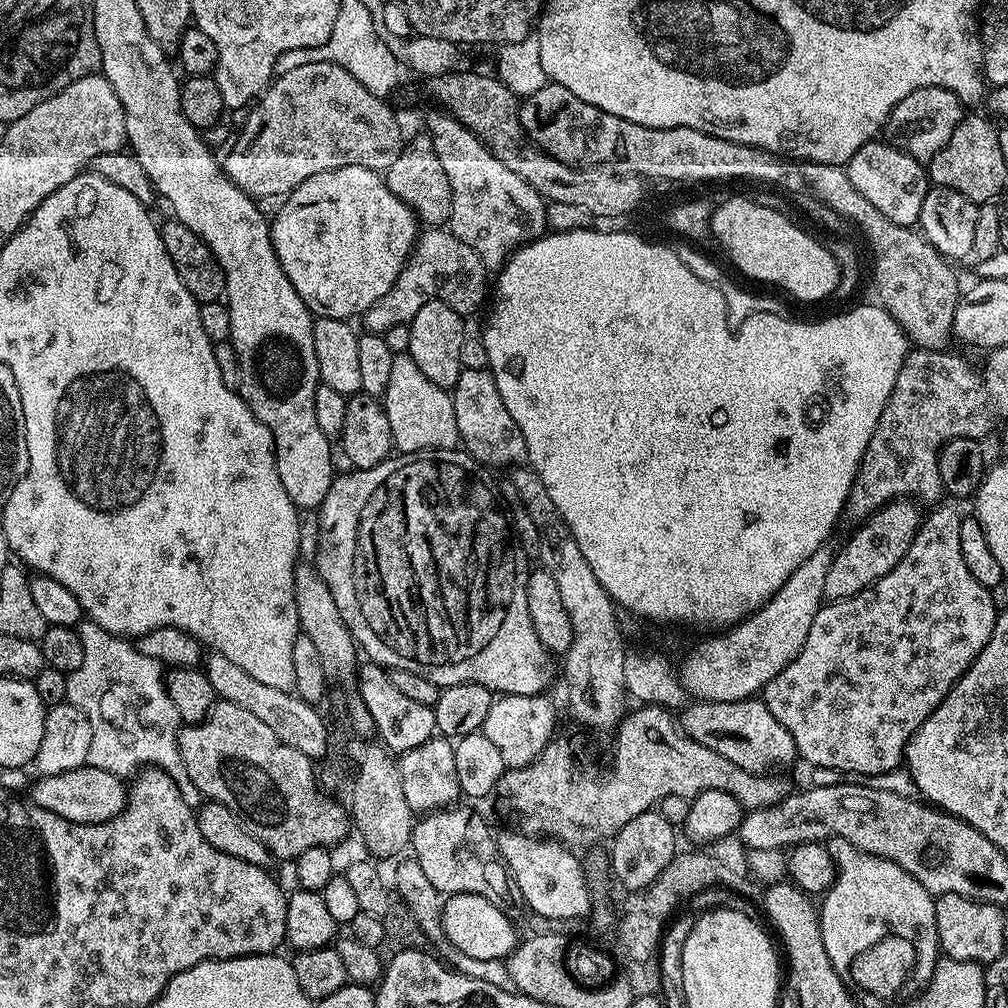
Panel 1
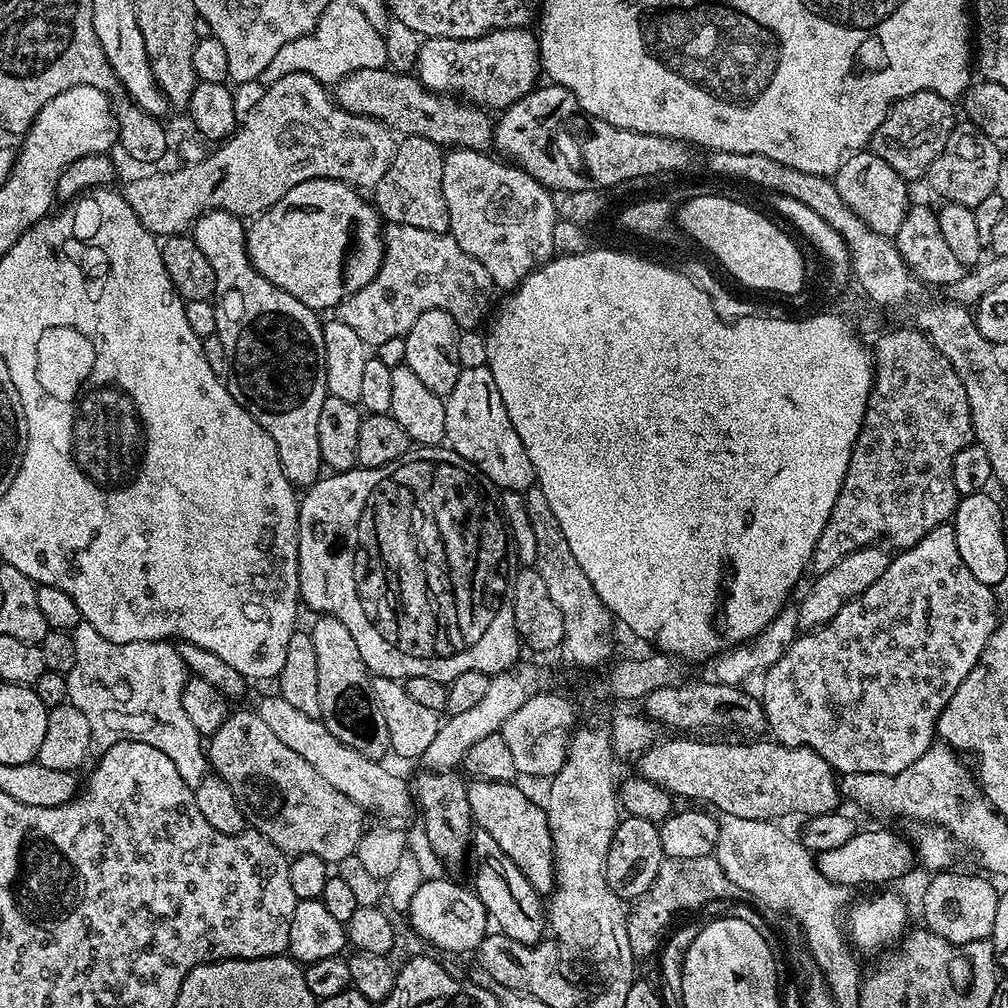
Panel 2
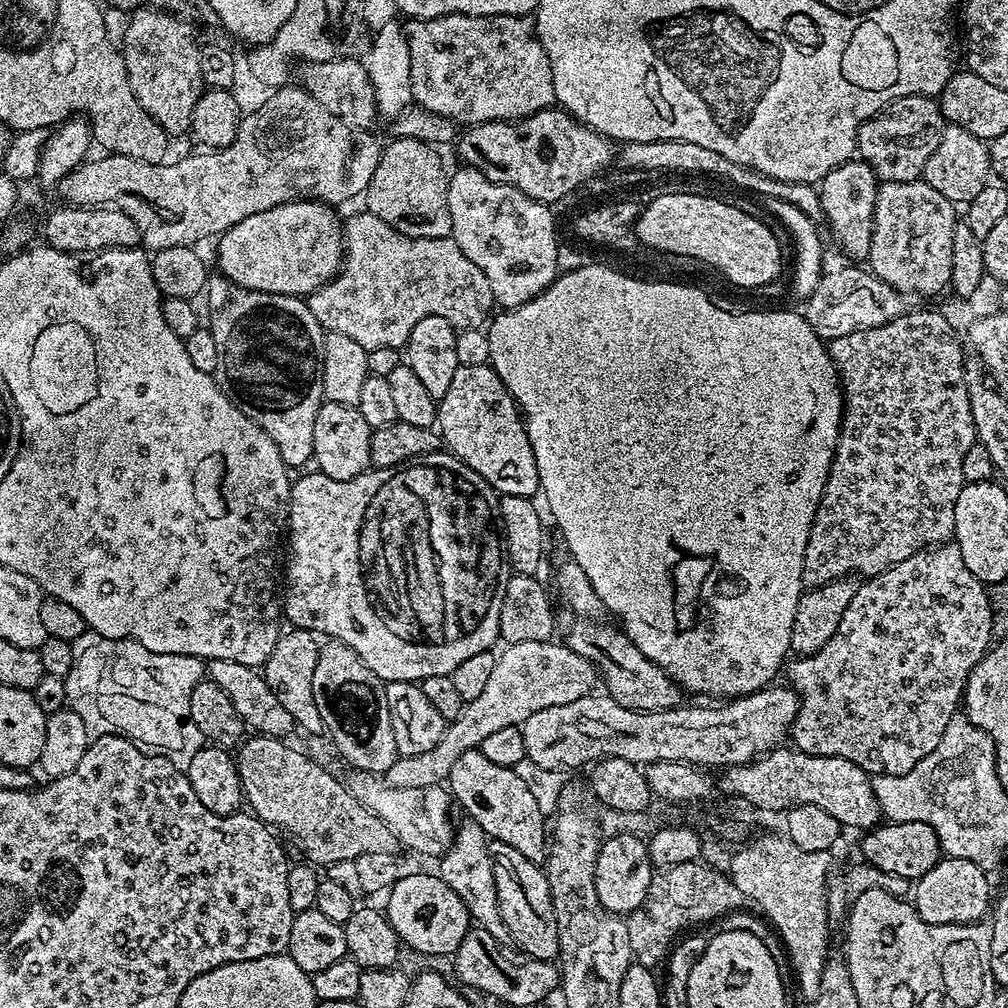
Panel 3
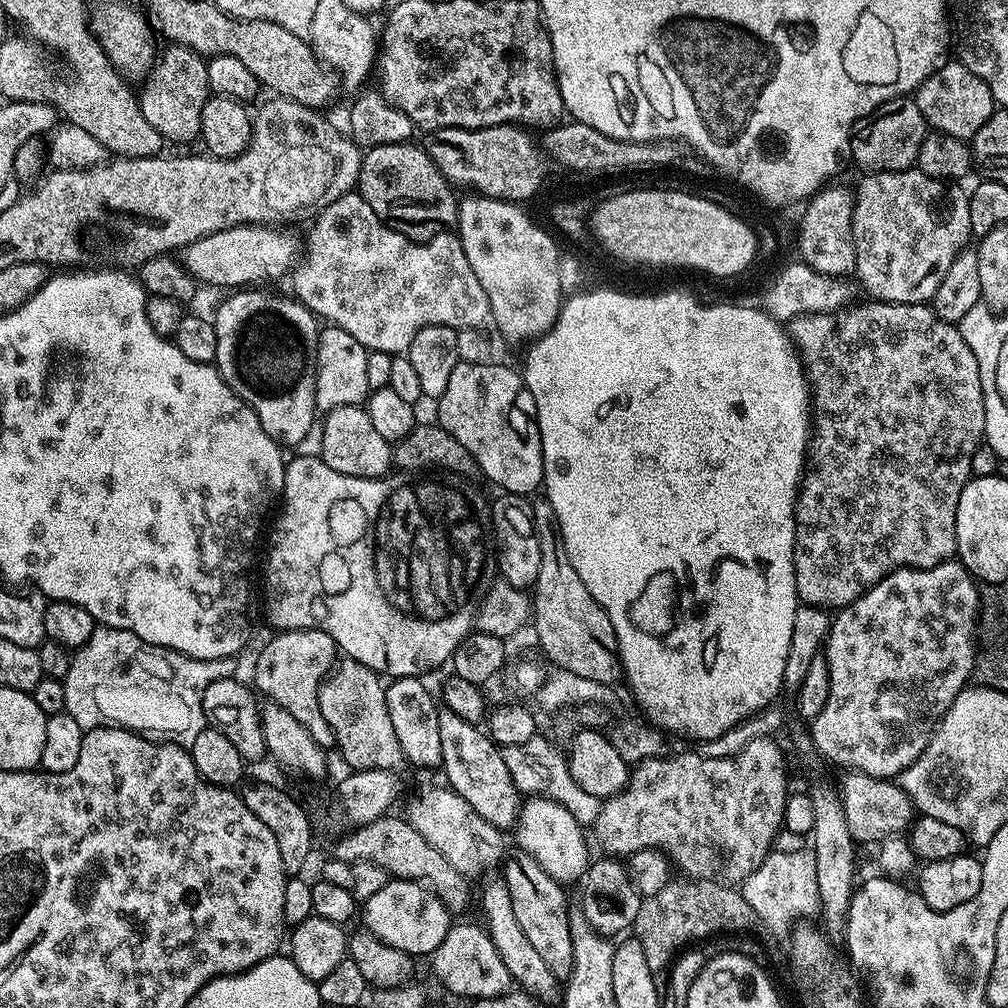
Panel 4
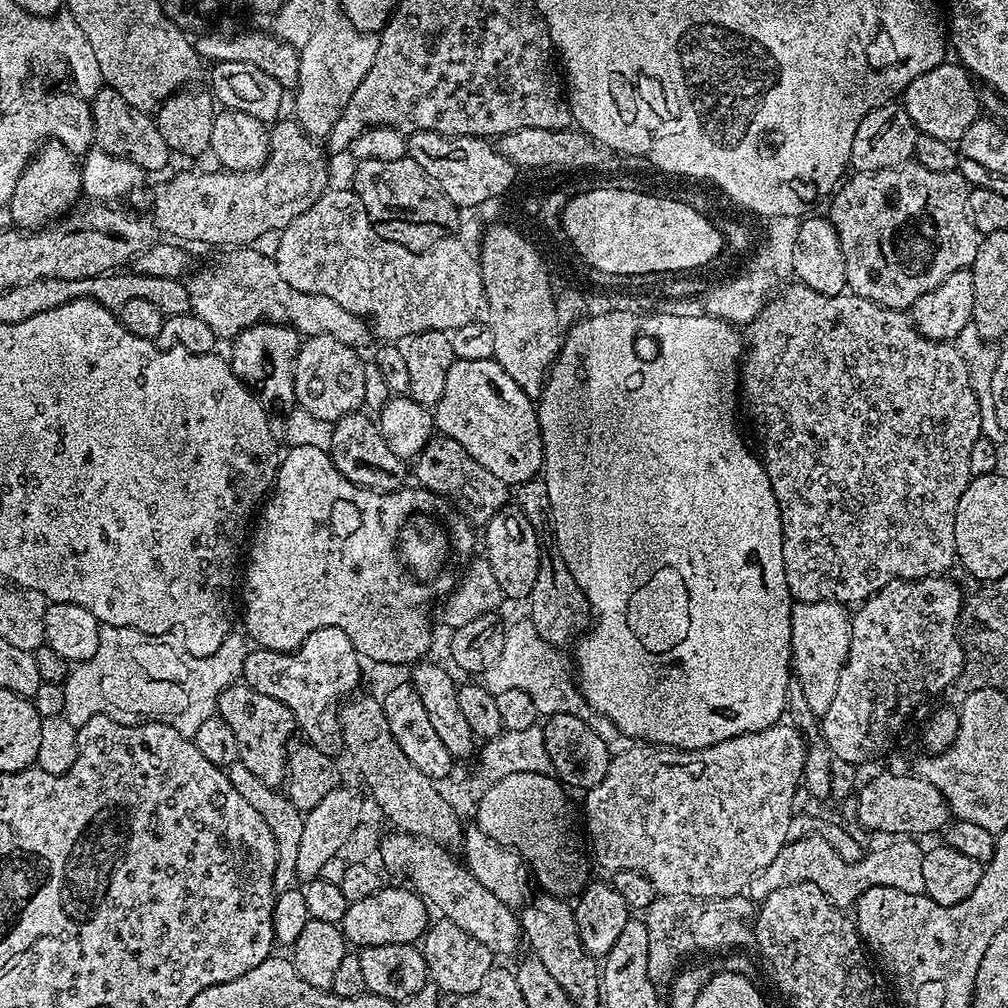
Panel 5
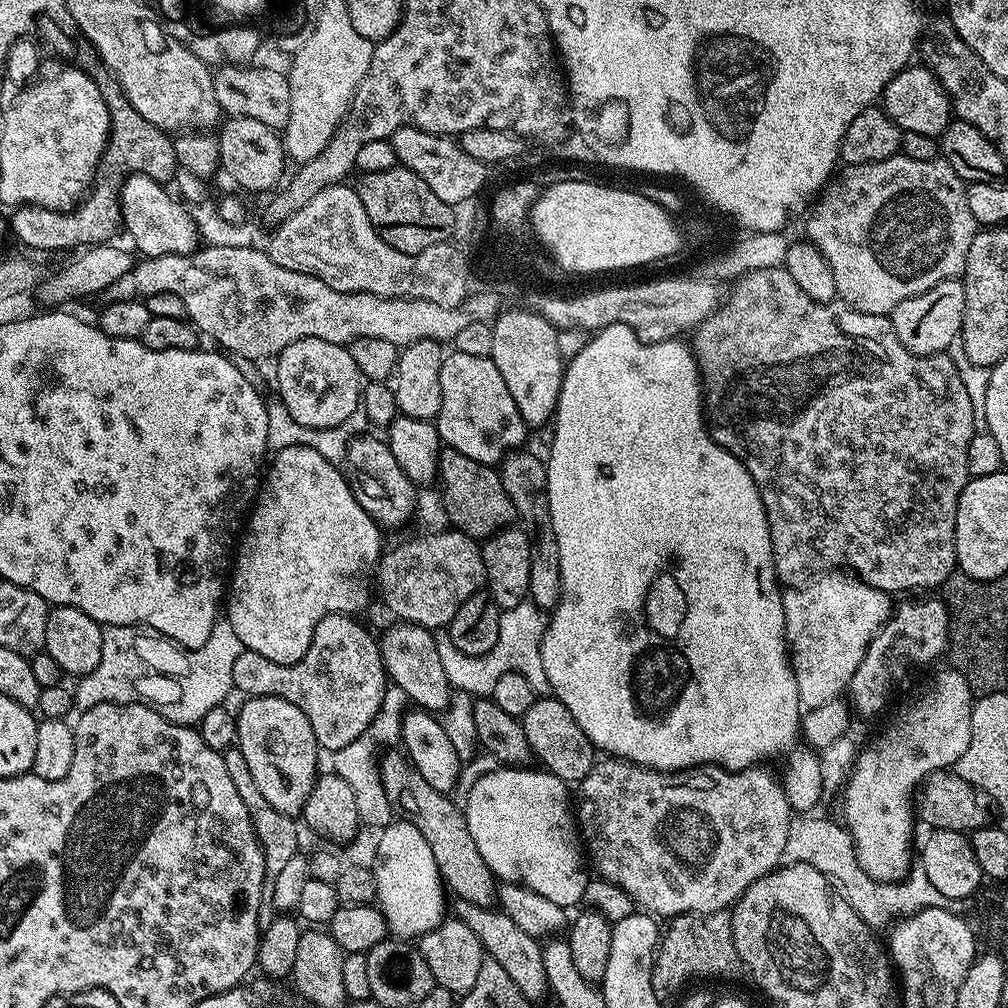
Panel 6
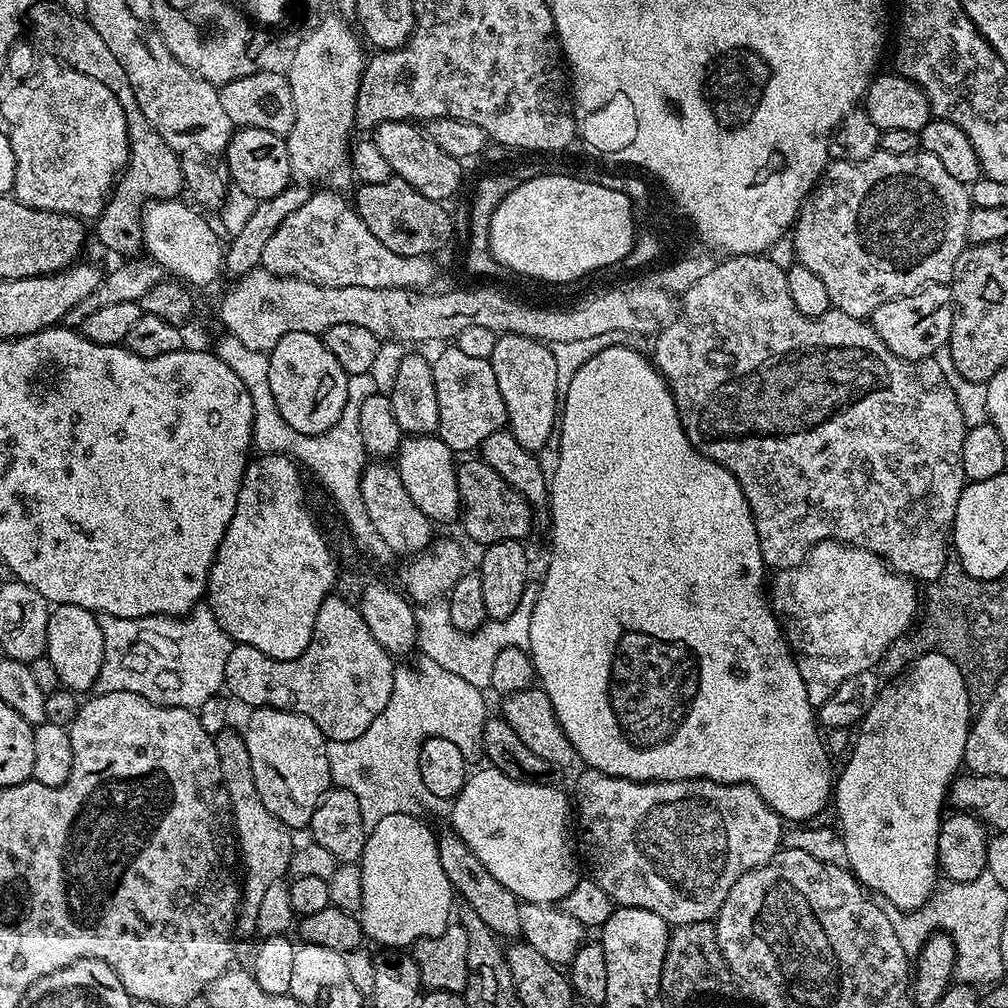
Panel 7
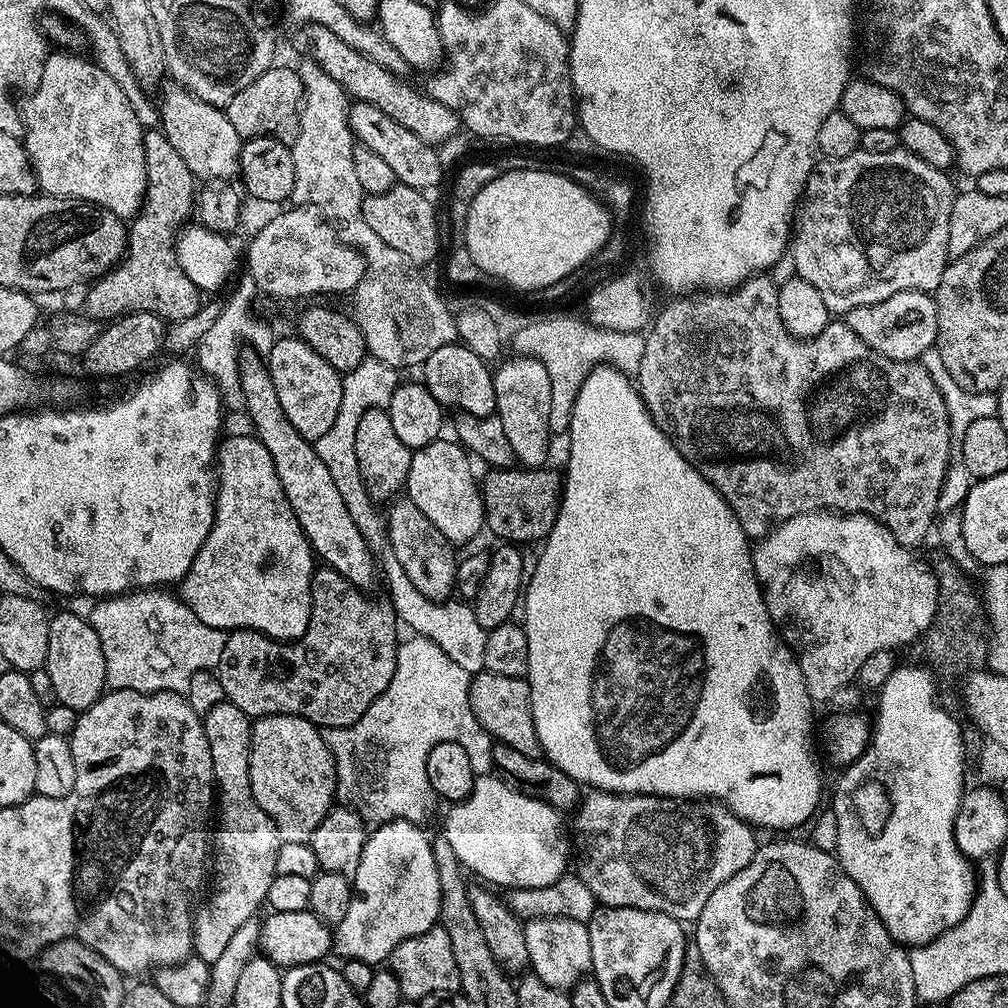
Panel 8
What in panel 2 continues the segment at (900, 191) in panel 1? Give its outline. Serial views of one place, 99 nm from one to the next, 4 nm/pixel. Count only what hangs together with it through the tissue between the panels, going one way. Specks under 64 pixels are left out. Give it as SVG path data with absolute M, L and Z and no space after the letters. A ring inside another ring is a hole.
M871 150L854 152L834 177L838 194L856 214L867 222L872 230L883 236L894 238L910 207L908 201L909 181L904 180L887 162Z

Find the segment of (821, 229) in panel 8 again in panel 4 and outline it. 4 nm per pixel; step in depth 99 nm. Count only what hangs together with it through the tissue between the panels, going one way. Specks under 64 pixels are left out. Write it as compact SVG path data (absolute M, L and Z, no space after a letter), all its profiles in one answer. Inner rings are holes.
M909 170L907 172L874 172L865 175L863 178L865 180L860 185L855 185L852 202L852 237L856 247L856 269L854 276L858 281L859 287L863 291L865 288L872 295L869 297L873 301L886 304L922 304L931 301L932 297L936 295L938 286L942 286L950 266L960 257L961 252L969 247L968 240L970 241L972 236L972 227L970 226L968 192L965 189L960 189L960 186L957 186L955 183L935 180L918 170Z

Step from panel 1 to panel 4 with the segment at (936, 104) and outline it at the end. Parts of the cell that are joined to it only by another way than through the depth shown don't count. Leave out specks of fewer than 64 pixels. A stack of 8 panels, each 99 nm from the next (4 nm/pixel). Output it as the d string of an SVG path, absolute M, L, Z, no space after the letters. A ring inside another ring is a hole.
M915 99L887 100L872 122L873 124L861 136L860 133L853 135L851 163L865 168L863 171L868 174L909 171L915 165L918 150L922 150L922 142L930 131L928 122L922 114L922 110L916 105Z

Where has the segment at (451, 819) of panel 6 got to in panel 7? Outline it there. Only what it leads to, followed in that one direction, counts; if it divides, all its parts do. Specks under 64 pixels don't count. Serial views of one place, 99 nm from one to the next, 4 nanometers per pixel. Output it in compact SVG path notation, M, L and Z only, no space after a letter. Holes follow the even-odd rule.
M455 834L441 835L438 840L438 858L442 862L442 870L446 870L446 878L450 878L455 895L459 899L460 896L464 899L463 903L472 908L474 914L478 914L478 918L486 922L486 926L490 926L490 930L497 938L520 936L518 910L521 901L486 870L482 862L478 860L478 856L470 850L469 846L466 846L462 838Z

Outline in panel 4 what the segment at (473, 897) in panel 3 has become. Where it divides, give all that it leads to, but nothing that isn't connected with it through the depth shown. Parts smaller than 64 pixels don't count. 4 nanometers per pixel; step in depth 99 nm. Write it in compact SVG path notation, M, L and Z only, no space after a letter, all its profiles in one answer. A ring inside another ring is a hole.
M496 878L481 892L479 889L478 904L479 900L480 912L484 915L483 927L494 942L494 950L498 950L498 958L502 958L502 966L510 970L513 981L529 996L539 998L541 1001L550 999L555 992L557 995L558 978L550 970L550 966L546 966L546 962L535 952L533 944L526 939L526 934L522 934L522 926L518 926L518 917L514 915L514 906L510 902L510 890L504 885L503 879Z

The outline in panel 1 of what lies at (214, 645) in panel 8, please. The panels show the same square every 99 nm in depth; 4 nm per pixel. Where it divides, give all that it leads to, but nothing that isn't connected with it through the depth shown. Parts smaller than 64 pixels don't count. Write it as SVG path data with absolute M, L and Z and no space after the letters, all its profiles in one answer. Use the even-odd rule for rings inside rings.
M81 619L78 631L82 638L82 666L67 673L67 703L82 709L90 722L92 737L87 767L106 770L113 772L115 776L128 778L139 773L145 766L151 766L179 786L182 798L187 804L199 805L202 800L201 794L194 786L194 782L188 780L186 766L182 766L182 754L176 741L182 721L178 710L174 710L174 702L170 702L165 669L154 658L146 658L146 654L142 654L131 639L110 634L92 620Z

